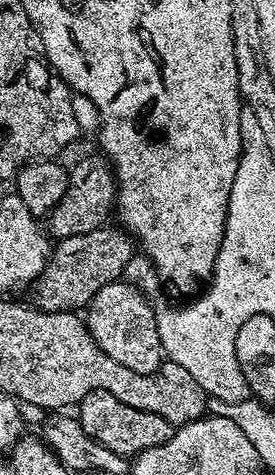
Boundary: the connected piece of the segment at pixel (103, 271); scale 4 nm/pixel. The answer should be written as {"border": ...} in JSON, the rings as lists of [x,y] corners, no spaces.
{"border":[[[104,226],[89,231],[88,234],[71,235],[54,245],[48,255],[46,266],[35,279],[36,307],[43,312],[68,312],[82,309],[90,303],[97,290],[101,290],[102,286],[116,283],[122,277],[120,274],[134,250],[133,242],[126,233],[109,229]]]}

